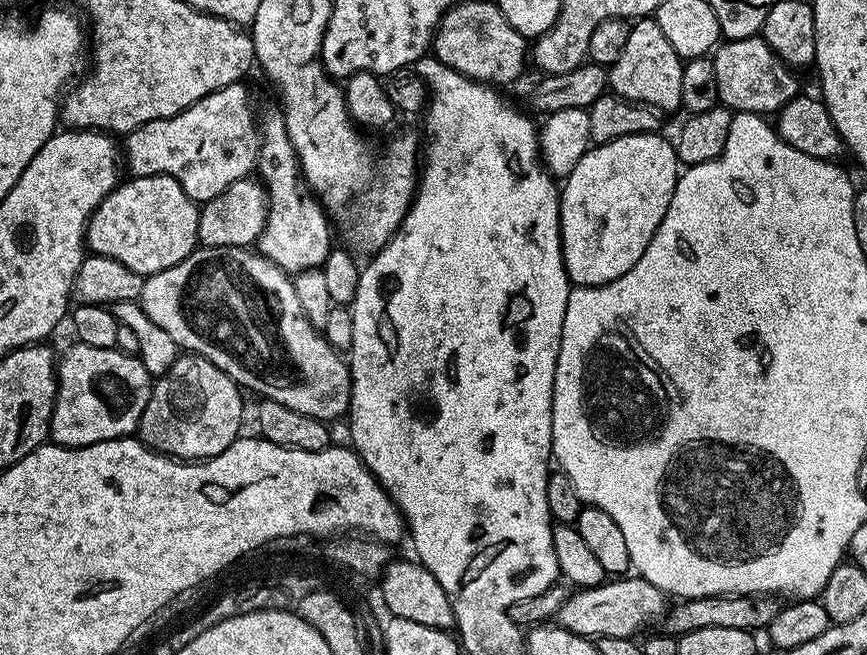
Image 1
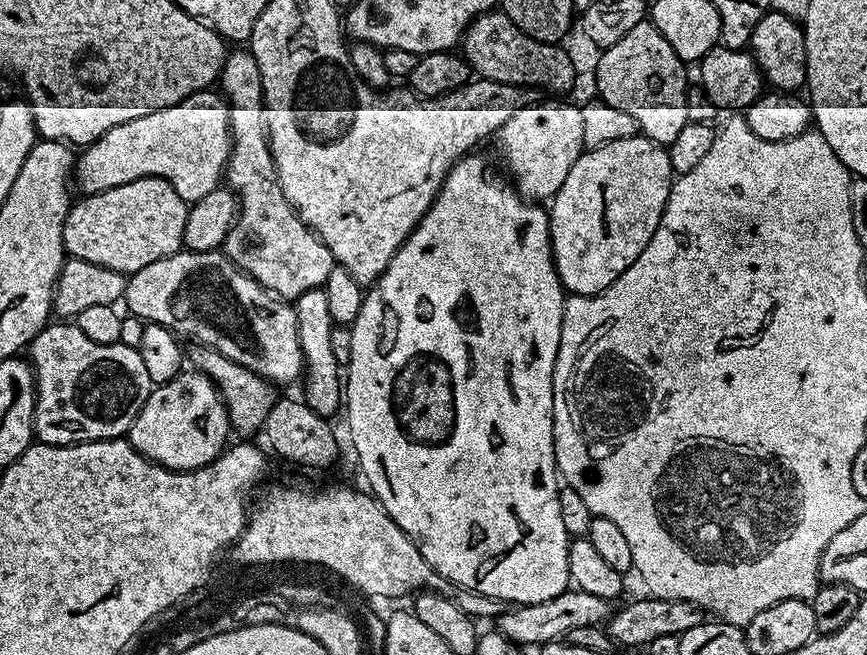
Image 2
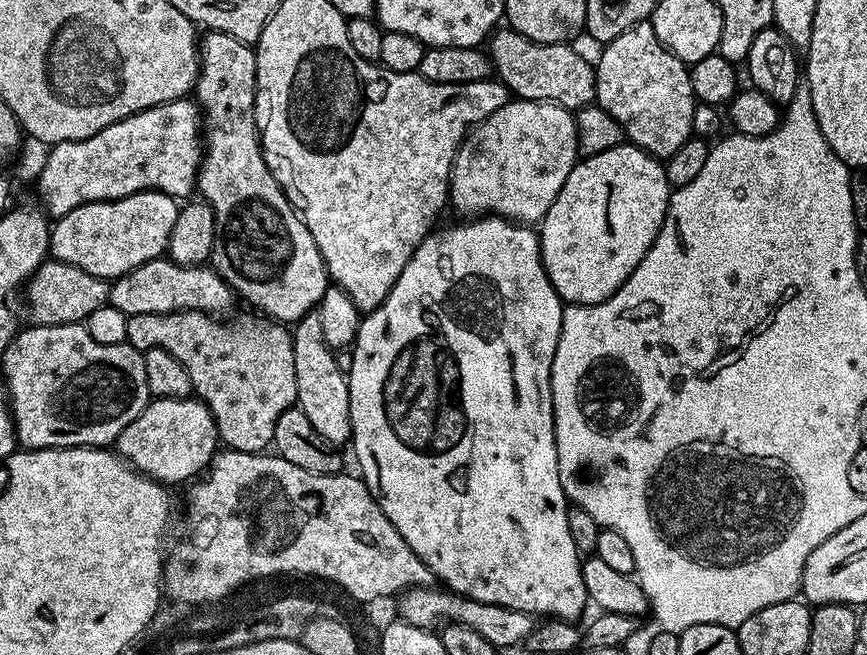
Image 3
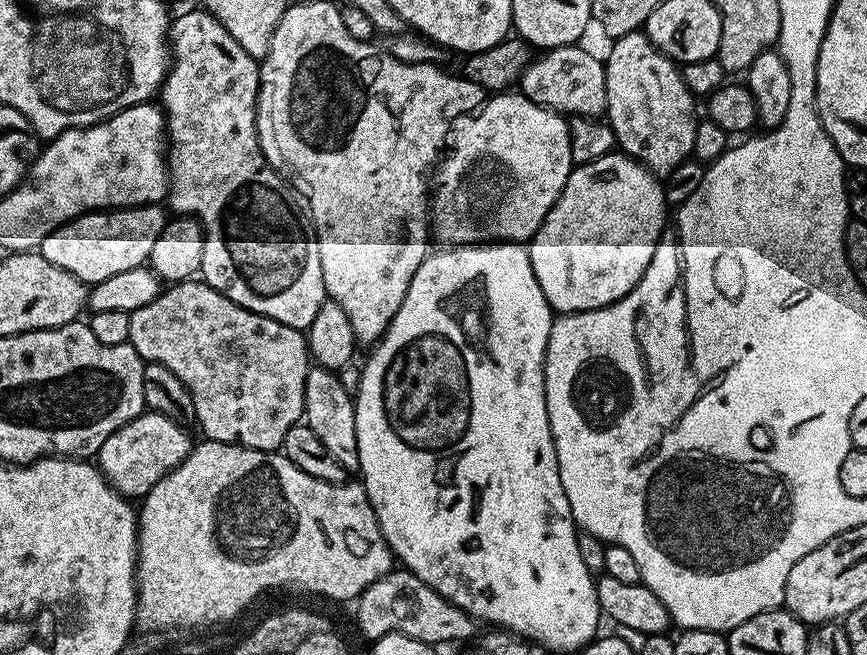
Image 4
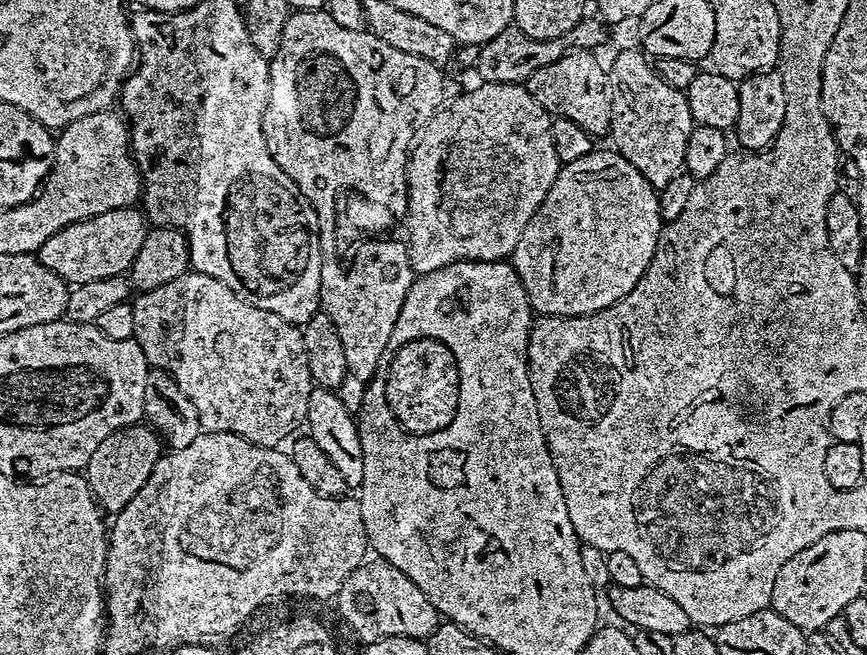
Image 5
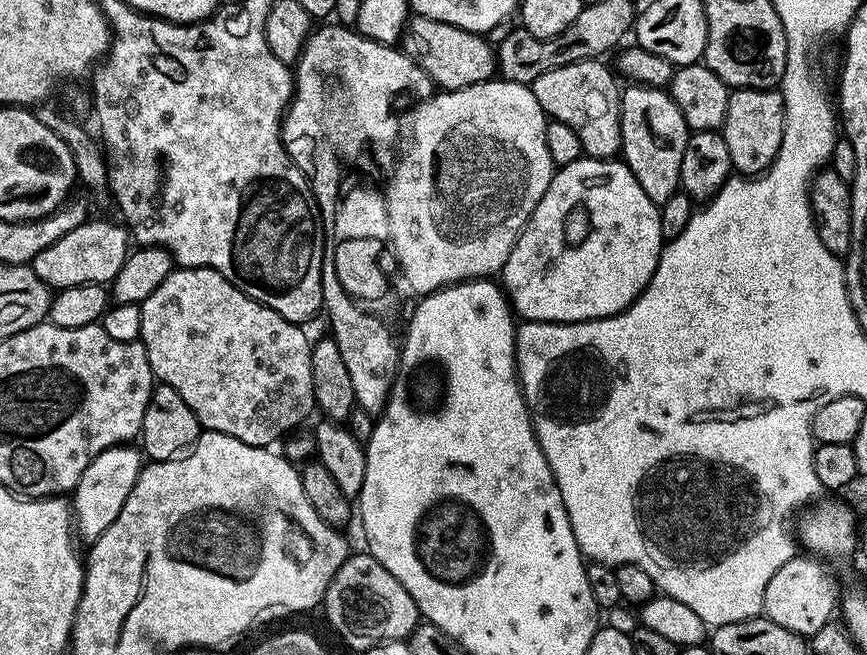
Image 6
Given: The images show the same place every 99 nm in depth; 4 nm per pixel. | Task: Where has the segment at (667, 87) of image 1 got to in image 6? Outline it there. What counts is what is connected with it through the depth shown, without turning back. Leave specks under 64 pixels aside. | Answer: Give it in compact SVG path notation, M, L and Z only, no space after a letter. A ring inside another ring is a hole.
M634 83L627 87L620 94L620 152L634 178L638 178L638 186L646 190L646 198L659 206L680 188L682 154L686 154L690 129L682 110L665 89Z

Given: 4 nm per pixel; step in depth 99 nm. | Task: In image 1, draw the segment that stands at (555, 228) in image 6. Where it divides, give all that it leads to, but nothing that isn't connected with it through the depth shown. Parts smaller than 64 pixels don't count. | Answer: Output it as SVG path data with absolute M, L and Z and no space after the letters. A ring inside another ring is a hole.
M630 134L589 147L588 153L563 181L560 193L560 245L564 268L573 285L593 288L614 282L622 278L622 274L626 274L642 254L646 254L650 238L654 238L662 218L666 218L681 171L673 141L669 137L667 140L664 134Z

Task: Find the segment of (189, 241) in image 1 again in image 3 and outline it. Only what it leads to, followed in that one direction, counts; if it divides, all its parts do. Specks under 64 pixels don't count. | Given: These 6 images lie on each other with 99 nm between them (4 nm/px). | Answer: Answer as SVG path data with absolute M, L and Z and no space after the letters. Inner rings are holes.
M139 192L121 200L83 204L51 225L51 255L70 266L86 270L86 274L111 282L146 262L161 259L167 253L170 230L174 230L174 221L180 210L177 197L161 192Z

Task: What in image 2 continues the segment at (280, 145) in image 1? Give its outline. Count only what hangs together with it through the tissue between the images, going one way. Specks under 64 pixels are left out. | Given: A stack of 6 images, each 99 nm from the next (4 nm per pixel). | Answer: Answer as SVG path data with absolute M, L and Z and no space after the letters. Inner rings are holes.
M229 51L224 57L224 68L220 72L218 84L228 105L228 117L232 127L232 152L228 155L226 184L235 193L239 204L238 219L224 239L222 251L232 261L233 266L257 280L273 296L289 302L295 301L296 297L306 294L308 290L323 288L326 278L330 278L330 270L334 267L332 255L325 244L316 237L315 232L306 227L288 205L280 189L280 179L276 177L276 164L272 161L272 151L268 145L262 74L251 51Z

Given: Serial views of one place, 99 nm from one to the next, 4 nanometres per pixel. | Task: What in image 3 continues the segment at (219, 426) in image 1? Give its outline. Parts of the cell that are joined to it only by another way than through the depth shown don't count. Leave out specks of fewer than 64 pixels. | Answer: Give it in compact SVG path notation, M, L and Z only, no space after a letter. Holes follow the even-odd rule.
M152 398L142 414L119 432L114 448L143 476L159 480L165 486L173 486L199 477L211 464L218 451L216 423L208 407L198 398Z

